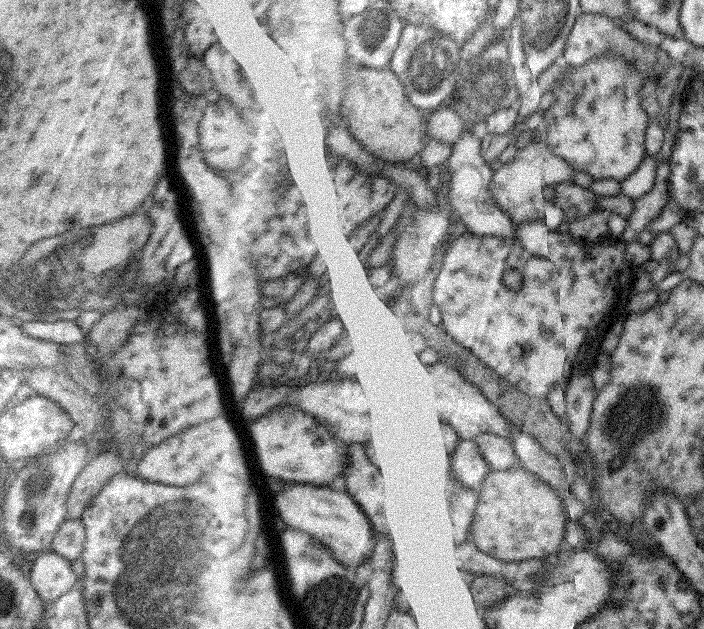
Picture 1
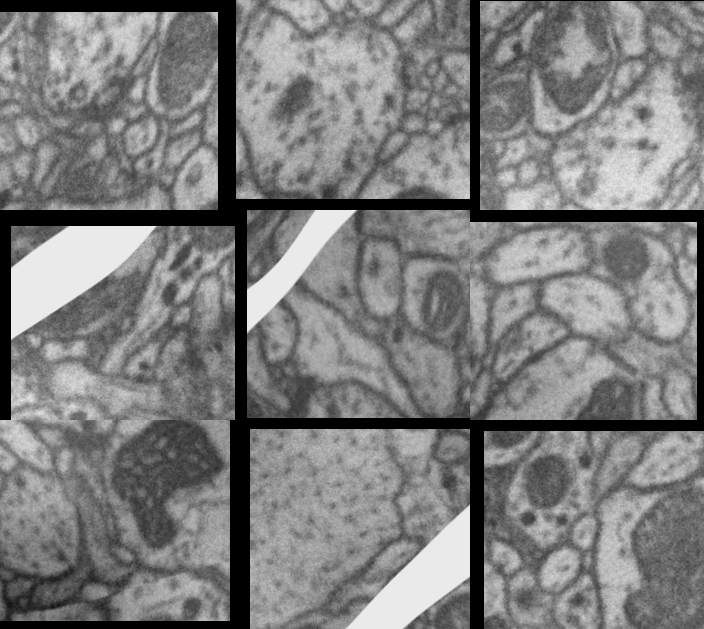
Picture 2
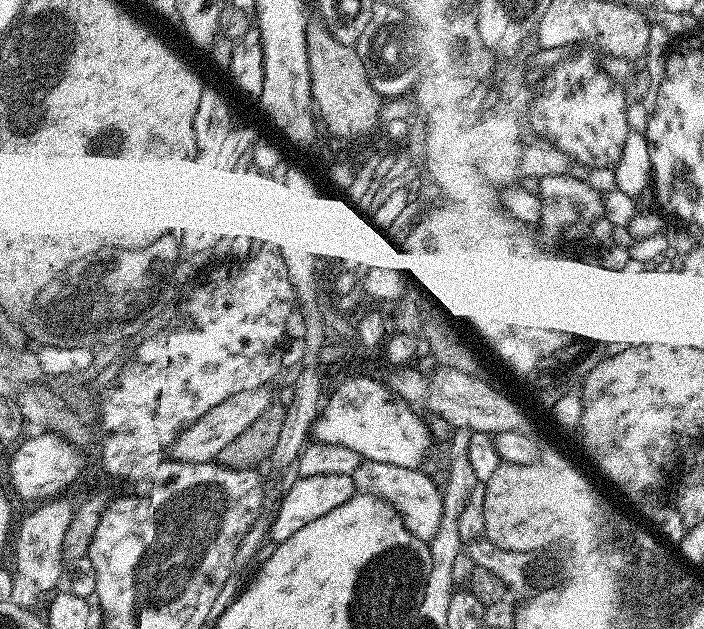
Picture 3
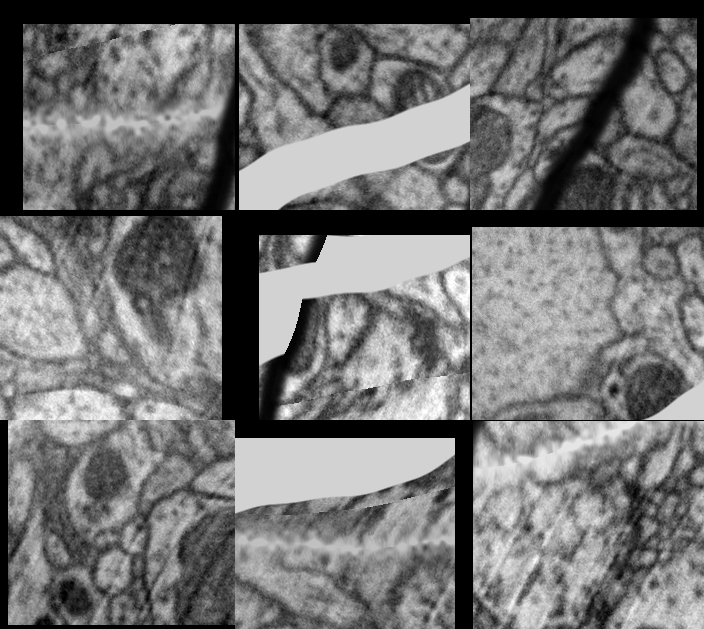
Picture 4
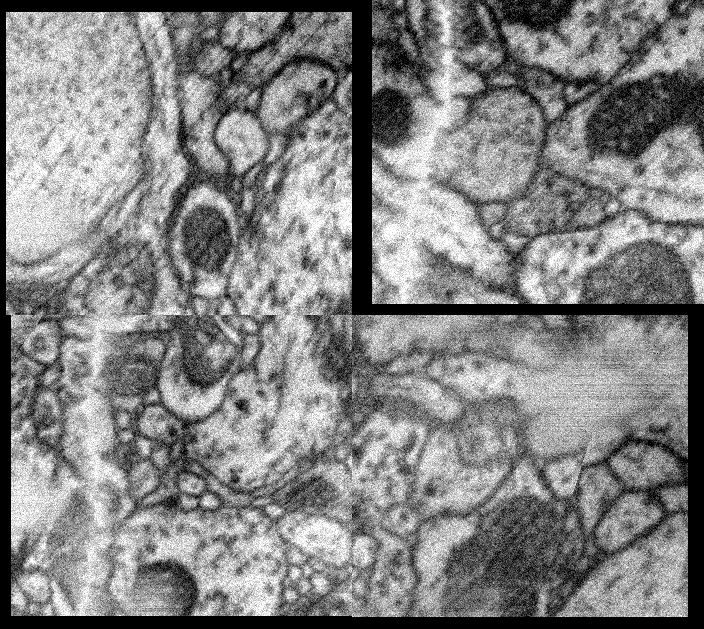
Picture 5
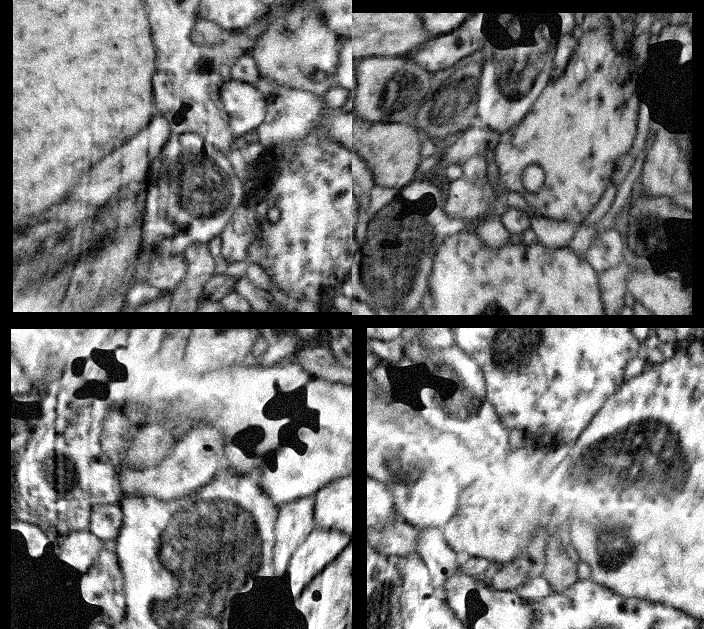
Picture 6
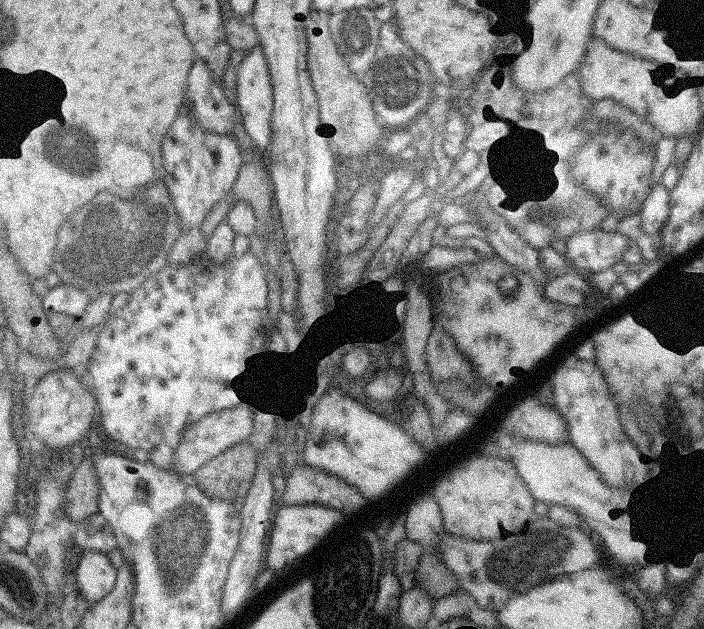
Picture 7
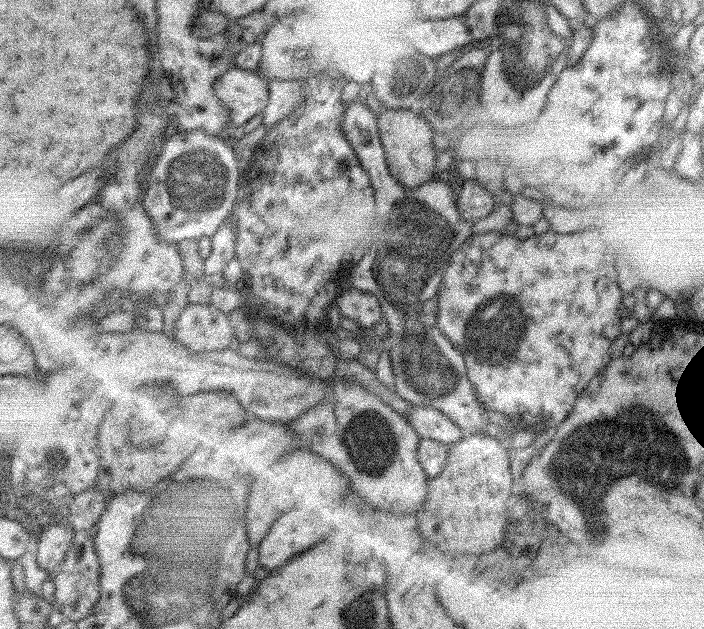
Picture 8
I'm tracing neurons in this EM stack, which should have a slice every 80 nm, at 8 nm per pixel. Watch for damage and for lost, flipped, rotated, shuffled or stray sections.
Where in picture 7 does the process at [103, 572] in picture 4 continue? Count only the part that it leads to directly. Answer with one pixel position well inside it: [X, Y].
[97, 576]

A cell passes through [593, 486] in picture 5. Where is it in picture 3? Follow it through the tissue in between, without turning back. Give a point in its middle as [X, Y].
[318, 460]

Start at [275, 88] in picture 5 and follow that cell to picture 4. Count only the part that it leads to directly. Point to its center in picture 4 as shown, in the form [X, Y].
[288, 44]

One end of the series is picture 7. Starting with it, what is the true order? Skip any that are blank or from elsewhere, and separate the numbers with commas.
7, 3, 1, 4, 2, 6, 8, 5

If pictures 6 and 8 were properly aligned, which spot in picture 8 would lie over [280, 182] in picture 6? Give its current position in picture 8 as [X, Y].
[277, 172]

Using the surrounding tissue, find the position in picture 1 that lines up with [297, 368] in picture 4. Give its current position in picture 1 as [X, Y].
[545, 56]

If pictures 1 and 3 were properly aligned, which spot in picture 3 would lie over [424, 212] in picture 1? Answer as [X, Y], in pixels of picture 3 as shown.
[399, 185]

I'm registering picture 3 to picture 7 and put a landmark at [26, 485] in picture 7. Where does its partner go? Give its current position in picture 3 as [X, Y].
[16, 539]

